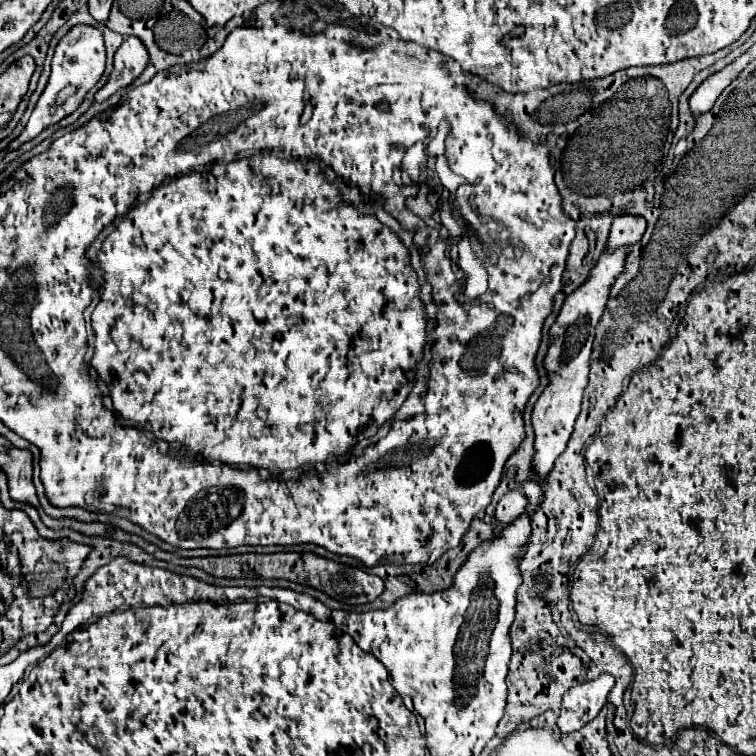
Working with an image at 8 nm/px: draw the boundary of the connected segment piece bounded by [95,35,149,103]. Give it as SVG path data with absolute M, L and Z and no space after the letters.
M133 35L127 37L121 43L121 47L117 49L113 71L111 71L107 83L95 93L95 101L103 103L113 93L117 93L119 89L133 83L143 73L147 63L149 63L149 51L143 45L143 41L139 37L133 37Z

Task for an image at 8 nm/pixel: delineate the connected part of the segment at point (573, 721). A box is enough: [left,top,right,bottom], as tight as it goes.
[557,673,615,733]

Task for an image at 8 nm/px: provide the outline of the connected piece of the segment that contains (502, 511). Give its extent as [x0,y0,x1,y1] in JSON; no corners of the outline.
[495,491,525,523]

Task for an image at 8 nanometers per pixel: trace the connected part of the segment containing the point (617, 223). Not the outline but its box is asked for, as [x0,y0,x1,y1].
[603,213,645,251]

